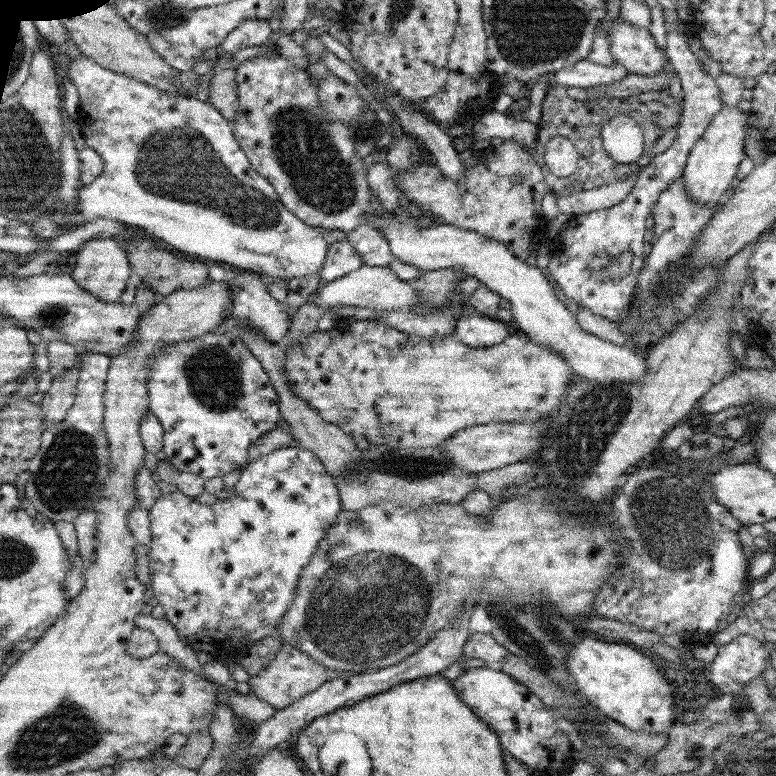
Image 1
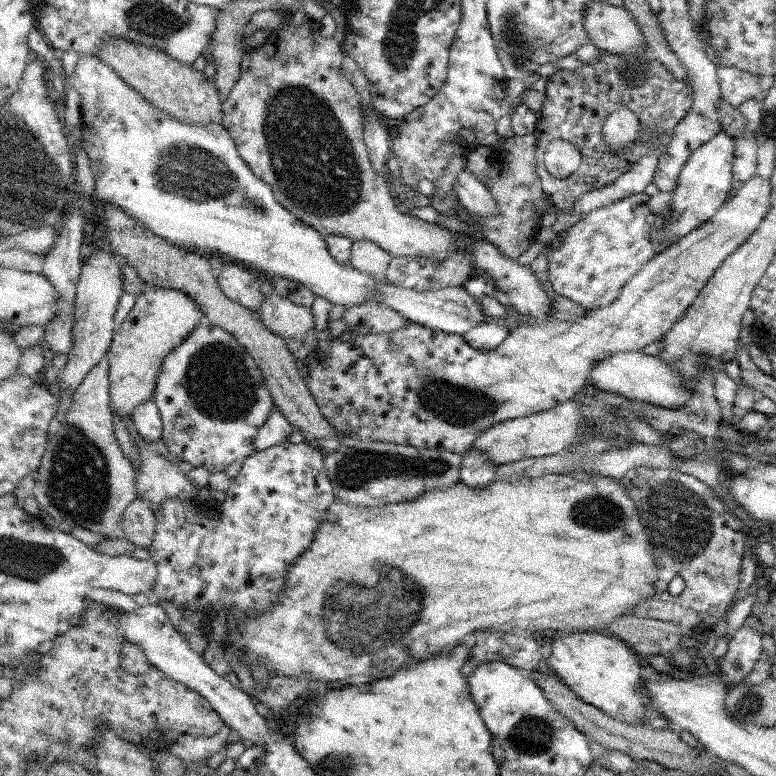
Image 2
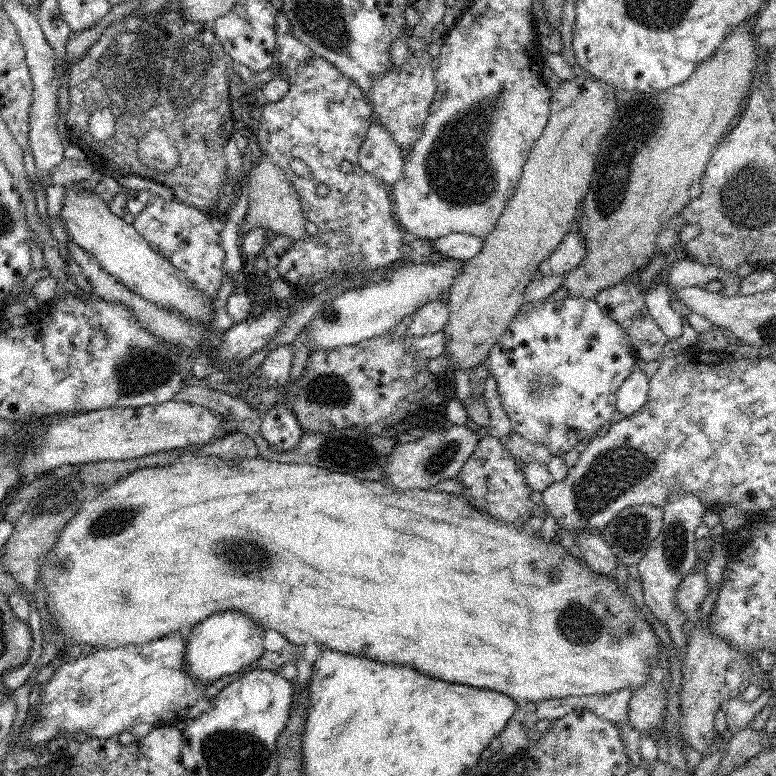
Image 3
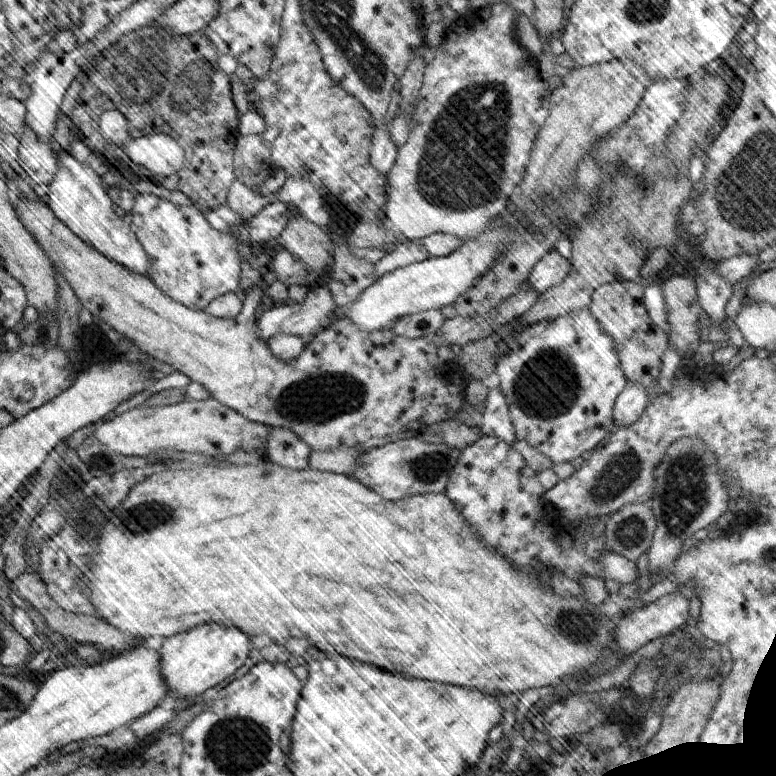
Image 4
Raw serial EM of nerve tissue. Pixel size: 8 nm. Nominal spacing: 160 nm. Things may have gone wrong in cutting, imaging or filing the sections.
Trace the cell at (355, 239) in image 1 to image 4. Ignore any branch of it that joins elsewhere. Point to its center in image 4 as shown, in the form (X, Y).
(408, 253)

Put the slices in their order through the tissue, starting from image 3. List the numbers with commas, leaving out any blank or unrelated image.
3, 4, 2, 1

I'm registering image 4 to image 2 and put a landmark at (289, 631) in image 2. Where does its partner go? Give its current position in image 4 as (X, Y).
(486, 631)

